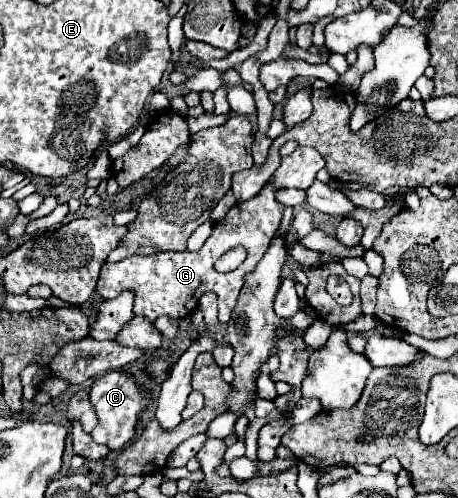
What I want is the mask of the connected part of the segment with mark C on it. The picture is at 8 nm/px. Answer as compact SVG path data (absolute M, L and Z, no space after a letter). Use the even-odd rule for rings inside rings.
M108 372L94 380L90 390L90 402L98 414L98 426L90 432L94 442L108 446L110 450L122 450L134 438L134 426L140 412L148 406L148 396L138 390L136 380L126 372Z

